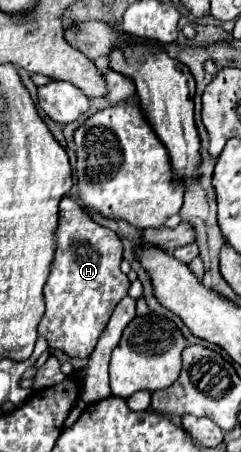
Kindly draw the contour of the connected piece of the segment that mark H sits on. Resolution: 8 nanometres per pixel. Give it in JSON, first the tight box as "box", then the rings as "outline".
{"box":[38,197,130,359],"outline":[[[64,197],[60,201],[60,221],[58,221],[58,229],[56,229],[56,253],[54,253],[54,261],[52,261],[52,271],[44,285],[46,311],[38,325],[38,333],[48,339],[48,345],[52,349],[60,349],[68,357],[88,359],[88,355],[94,351],[116,303],[128,295],[130,281],[120,271],[120,263],[122,263],[120,237],[112,229],[106,229],[106,227],[94,223],[90,219],[90,215],[74,199]]]}

